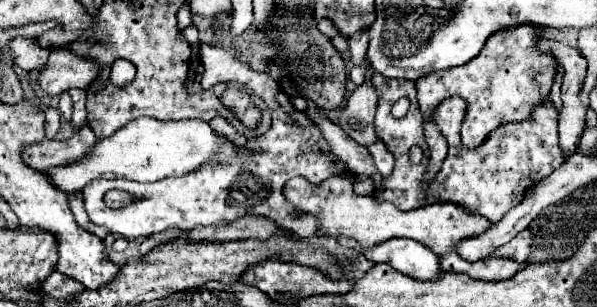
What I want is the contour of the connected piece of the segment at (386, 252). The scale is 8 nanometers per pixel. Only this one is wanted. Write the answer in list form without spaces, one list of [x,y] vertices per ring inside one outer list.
[[[337,238],[337,240],[343,246],[363,252],[367,260],[375,264],[385,262],[393,266],[397,272],[411,276],[419,282],[435,282],[445,274],[439,264],[439,256],[435,256],[427,246],[421,246],[419,242],[407,238],[393,238],[389,242],[383,242],[383,246],[373,246],[369,250],[357,246],[349,238]]]

